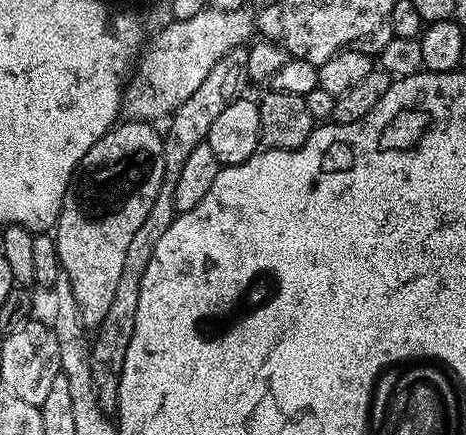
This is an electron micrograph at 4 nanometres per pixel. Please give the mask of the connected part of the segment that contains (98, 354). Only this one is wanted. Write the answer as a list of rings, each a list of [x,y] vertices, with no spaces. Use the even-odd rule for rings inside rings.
[[[241,48],[232,50],[227,56],[210,70],[210,76],[202,80],[198,92],[186,104],[176,109],[171,115],[172,127],[163,131],[164,139],[164,179],[162,188],[154,200],[154,208],[150,208],[146,220],[142,220],[142,228],[130,240],[130,249],[126,252],[126,261],[122,263],[122,276],[118,280],[118,288],[114,292],[114,301],[106,312],[106,320],[95,331],[90,342],[90,376],[94,380],[94,392],[98,396],[100,409],[112,412],[116,409],[118,388],[122,368],[126,364],[126,348],[130,348],[130,336],[134,336],[134,316],[138,316],[138,292],[142,292],[142,276],[146,272],[146,264],[150,264],[150,256],[154,256],[154,248],[158,248],[158,240],[166,233],[166,228],[177,216],[174,204],[174,187],[178,184],[178,175],[182,172],[182,164],[194,152],[194,148],[205,145],[210,124],[222,113],[234,99],[245,93],[244,85],[249,85],[247,74],[248,50]]]

